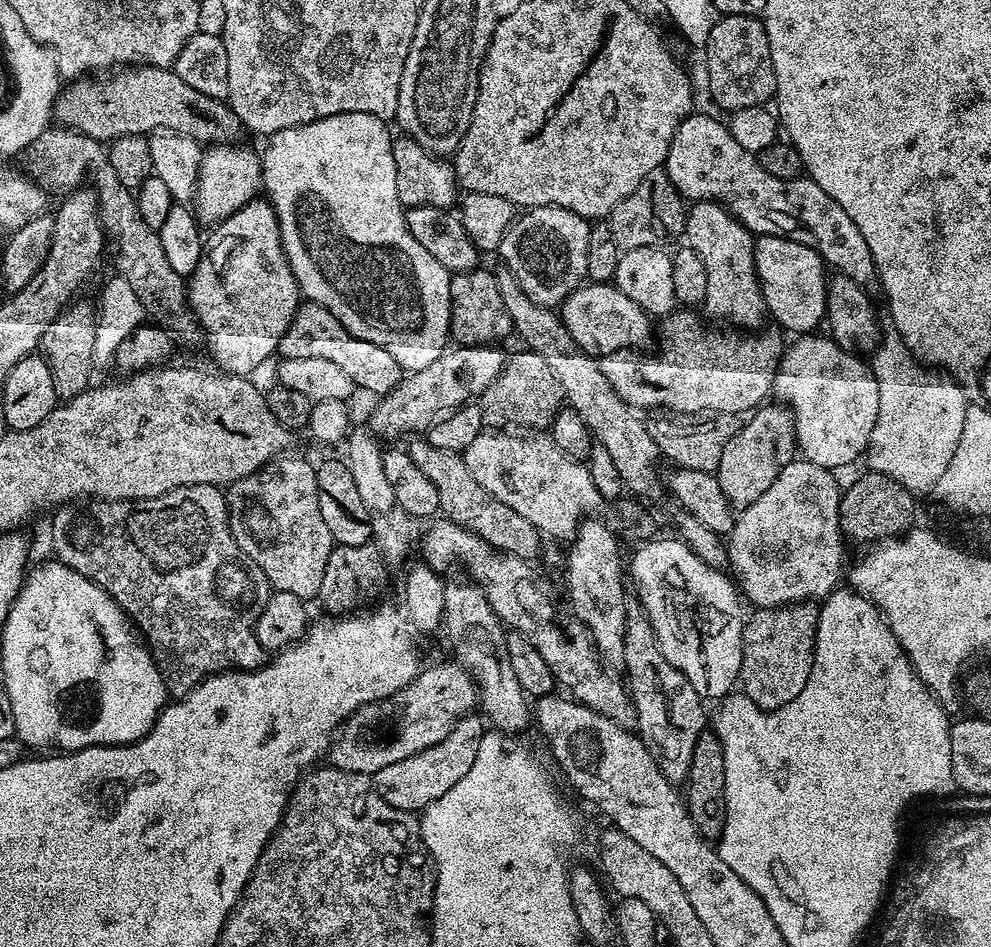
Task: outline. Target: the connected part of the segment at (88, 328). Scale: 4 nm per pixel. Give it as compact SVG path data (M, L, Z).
M77 299L46 326L38 345L42 357L47 362L50 374L53 375L56 395L61 401L73 400L78 394L89 391L92 380L92 360L96 355L96 321L98 308L88 300Z

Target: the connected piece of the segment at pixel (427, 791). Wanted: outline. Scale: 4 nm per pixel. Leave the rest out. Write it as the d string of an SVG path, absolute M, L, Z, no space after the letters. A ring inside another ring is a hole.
M469 714L462 717L452 727L450 734L446 734L446 738L442 738L434 746L410 754L408 758L402 758L402 762L390 762L390 766L382 766L382 770L374 774L378 794L382 794L382 798L386 798L390 806L398 806L398 810L413 814L423 813L435 800L442 798L442 794L446 794L446 790L450 790L454 782L462 782L470 766L474 766L474 758L478 758L478 746L485 731L485 721L479 715Z

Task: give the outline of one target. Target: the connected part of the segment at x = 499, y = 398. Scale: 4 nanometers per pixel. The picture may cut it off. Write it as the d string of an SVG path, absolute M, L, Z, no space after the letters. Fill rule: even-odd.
M531 350L523 351L507 359L503 372L492 385L490 395L487 397L488 404L483 405L485 425L513 424L516 427L513 429L516 430L528 430L524 428L548 430L556 421L560 409L565 407L564 391L558 378L554 378L554 370L546 366L546 358Z

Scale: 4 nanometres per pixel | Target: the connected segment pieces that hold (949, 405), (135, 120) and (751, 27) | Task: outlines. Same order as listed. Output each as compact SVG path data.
M895 332L881 335L870 367L878 385L878 416L867 449L867 467L893 477L915 496L931 493L957 450L965 422L965 389L921 368L904 340Z
M136 66L131 70L121 72L124 73L121 76L114 77L113 80L77 78L65 83L59 89L55 103L52 106L52 116L55 123L61 129L80 132L83 136L91 138L91 140L101 142L111 142L120 136L156 134L161 130L197 142L228 142L231 141L228 139L231 138L232 132L241 131L241 123L227 103L221 102L219 99L212 99L206 94L192 89L171 67Z
M720 16L710 30L706 51L708 51L708 92L718 107L725 108L725 113L731 114L743 108L758 108L767 105L775 97L776 75L770 58L770 42L763 19L754 16Z

